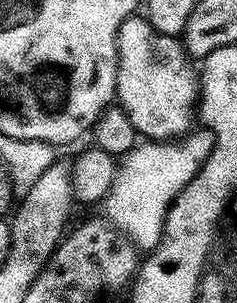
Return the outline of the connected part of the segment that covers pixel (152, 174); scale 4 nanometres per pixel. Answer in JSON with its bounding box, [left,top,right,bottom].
[103,128,214,252]

